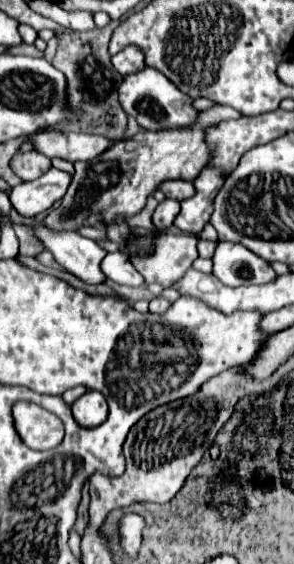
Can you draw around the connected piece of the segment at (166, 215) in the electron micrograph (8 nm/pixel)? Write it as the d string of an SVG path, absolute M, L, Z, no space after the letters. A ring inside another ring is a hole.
M164 199L164 201L156 207L154 217L152 217L154 223L156 223L156 229L162 231L162 229L170 227L172 221L174 221L174 217L178 215L178 211L180 211L180 203L178 203L176 199Z

